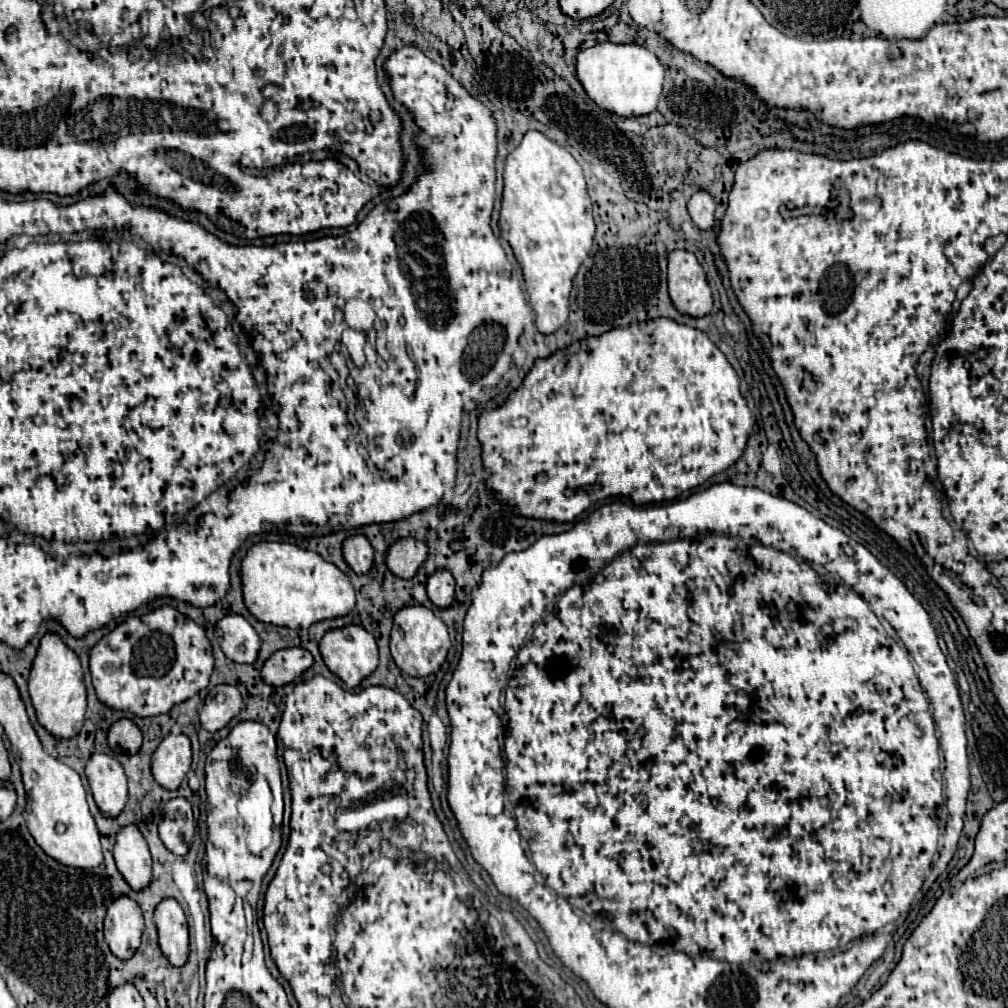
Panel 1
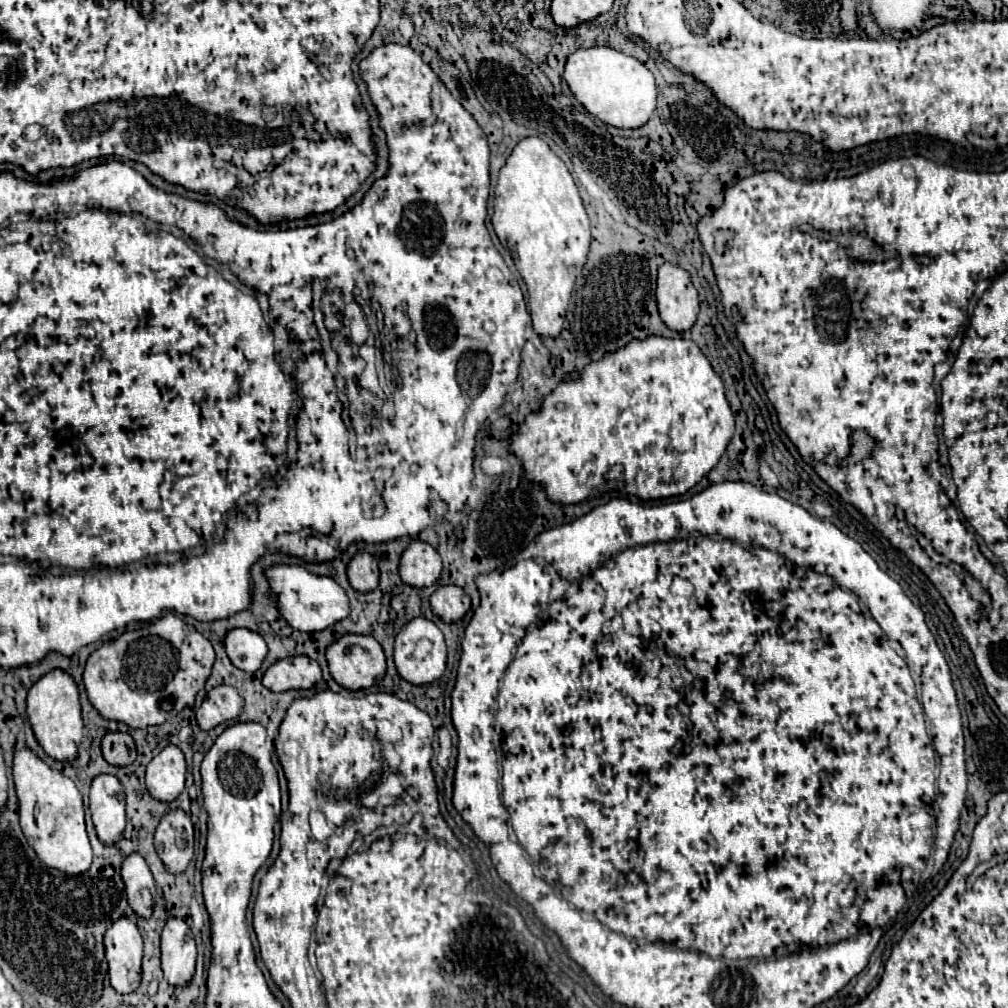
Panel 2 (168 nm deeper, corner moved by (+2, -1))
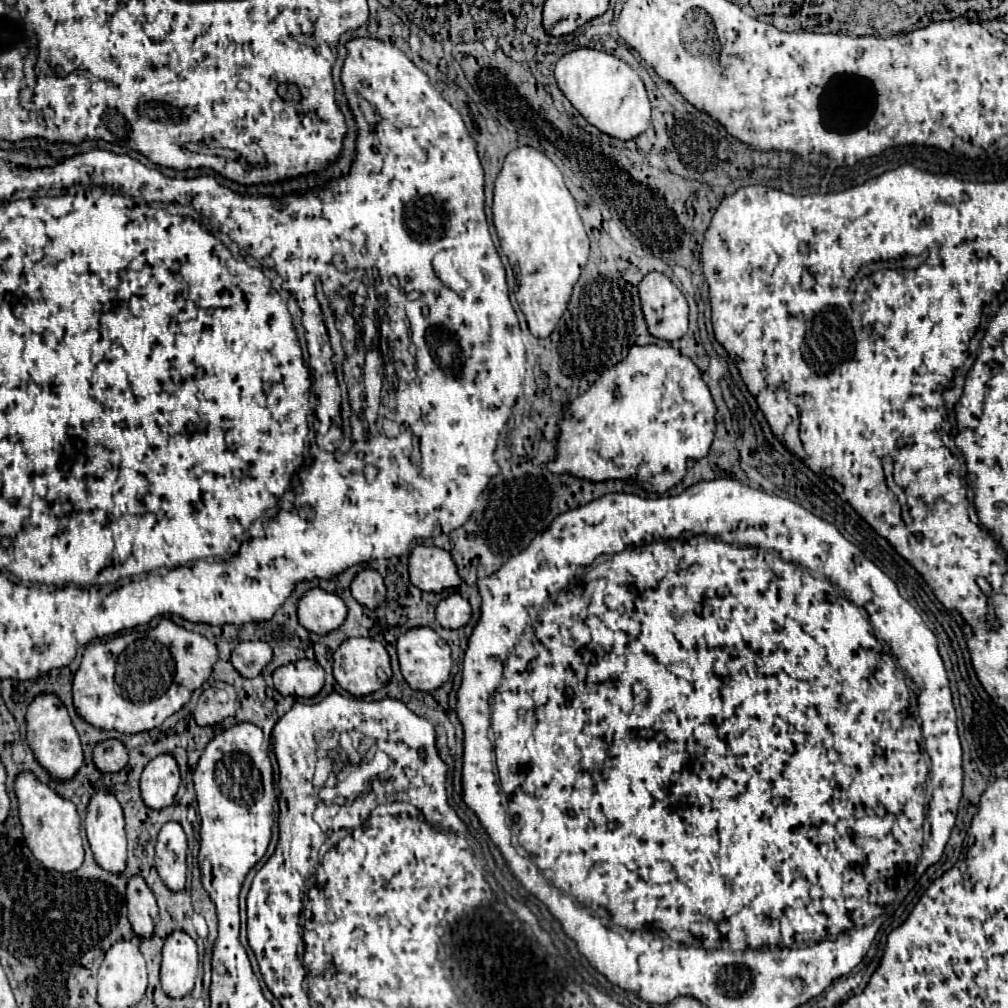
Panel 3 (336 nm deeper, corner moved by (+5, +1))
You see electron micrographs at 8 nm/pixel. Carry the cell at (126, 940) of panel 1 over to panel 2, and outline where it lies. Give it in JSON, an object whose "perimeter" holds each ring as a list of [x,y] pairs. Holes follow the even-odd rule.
{"perimeter":[[[119,917],[105,933],[109,979],[117,993],[131,993],[141,979],[143,939],[133,919]]]}

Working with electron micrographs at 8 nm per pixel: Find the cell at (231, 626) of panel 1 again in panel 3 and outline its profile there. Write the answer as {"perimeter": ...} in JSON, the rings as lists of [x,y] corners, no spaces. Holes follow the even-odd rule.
{"perimeter":[[[244,641],[232,653],[232,665],[246,679],[258,677],[260,671],[270,661],[272,661],[272,649],[268,643],[262,641]]]}

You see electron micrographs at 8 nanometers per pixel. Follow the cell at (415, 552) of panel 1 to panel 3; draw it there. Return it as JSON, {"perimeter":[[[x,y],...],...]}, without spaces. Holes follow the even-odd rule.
{"perimeter":[[[414,547],[410,555],[410,581],[422,591],[440,593],[448,587],[458,587],[460,577],[452,555],[440,547]]]}

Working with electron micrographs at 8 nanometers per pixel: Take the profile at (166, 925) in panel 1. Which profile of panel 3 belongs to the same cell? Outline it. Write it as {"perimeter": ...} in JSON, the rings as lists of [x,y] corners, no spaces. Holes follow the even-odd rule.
{"perimeter":[[[184,931],[168,935],[162,949],[162,989],[168,997],[178,999],[192,991],[198,973],[198,951],[194,939]]]}

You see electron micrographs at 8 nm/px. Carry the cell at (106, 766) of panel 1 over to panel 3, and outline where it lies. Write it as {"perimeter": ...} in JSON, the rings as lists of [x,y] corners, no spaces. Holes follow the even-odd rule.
{"perimeter":[[[106,791],[94,793],[90,799],[90,805],[88,805],[84,823],[86,823],[88,843],[94,853],[96,863],[112,875],[122,875],[126,869],[126,833],[124,833],[124,815],[122,815],[122,807],[120,807],[118,799]]]}

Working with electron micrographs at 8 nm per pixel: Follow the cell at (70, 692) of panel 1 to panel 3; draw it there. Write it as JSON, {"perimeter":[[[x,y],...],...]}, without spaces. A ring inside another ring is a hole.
{"perimeter":[[[46,695],[46,697],[38,697],[38,701],[34,701],[34,705],[30,705],[28,713],[26,713],[26,725],[28,725],[28,745],[34,751],[36,761],[50,773],[52,779],[60,779],[60,781],[68,781],[72,779],[78,769],[82,767],[84,755],[82,755],[82,747],[80,747],[80,737],[68,717],[68,711],[64,709],[62,701],[58,701],[58,697],[54,695]]]}

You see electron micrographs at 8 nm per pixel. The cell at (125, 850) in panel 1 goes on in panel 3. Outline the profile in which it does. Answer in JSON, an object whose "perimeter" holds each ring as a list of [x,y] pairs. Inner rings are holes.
{"perimeter":[[[138,875],[128,879],[128,921],[140,939],[150,939],[158,921],[158,905],[154,893],[148,889],[146,881]]]}

